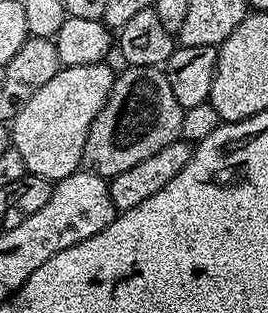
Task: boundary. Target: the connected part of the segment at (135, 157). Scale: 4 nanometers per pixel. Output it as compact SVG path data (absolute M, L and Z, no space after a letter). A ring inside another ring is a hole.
M126 66L124 70L114 78L111 93L103 109L99 109L85 142L84 166L107 181L181 138L183 125L183 109L175 101L171 81L167 81L161 67Z

